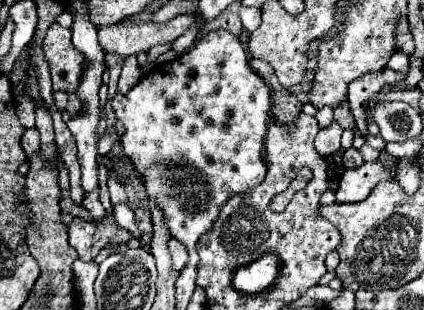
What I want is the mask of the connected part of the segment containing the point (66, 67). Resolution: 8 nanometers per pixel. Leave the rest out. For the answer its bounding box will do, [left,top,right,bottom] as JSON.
[44,23,82,115]

